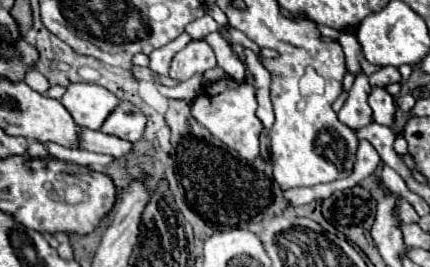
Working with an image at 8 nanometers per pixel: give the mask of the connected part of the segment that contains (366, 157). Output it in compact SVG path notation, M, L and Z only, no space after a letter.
M359 140L359 148L357 148L357 160L355 160L355 168L353 168L353 174L343 178L343 180L337 180L333 182L333 188L335 190L343 190L343 188L353 188L355 184L359 184L363 178L371 176L375 172L375 168L379 166L381 158L377 154L377 150L365 142L365 140Z

